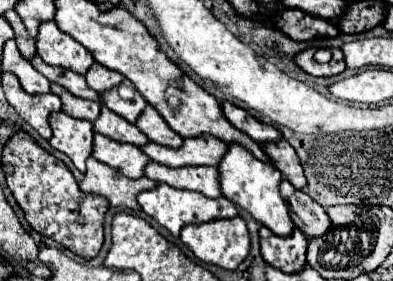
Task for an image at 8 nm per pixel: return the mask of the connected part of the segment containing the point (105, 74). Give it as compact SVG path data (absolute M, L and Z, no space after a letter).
M93 63L91 69L87 71L85 79L87 79L87 85L91 89L95 89L97 93L105 93L107 89L113 89L113 87L121 85L125 77L121 73L117 73L117 71L111 71L111 69L99 65L99 63Z

